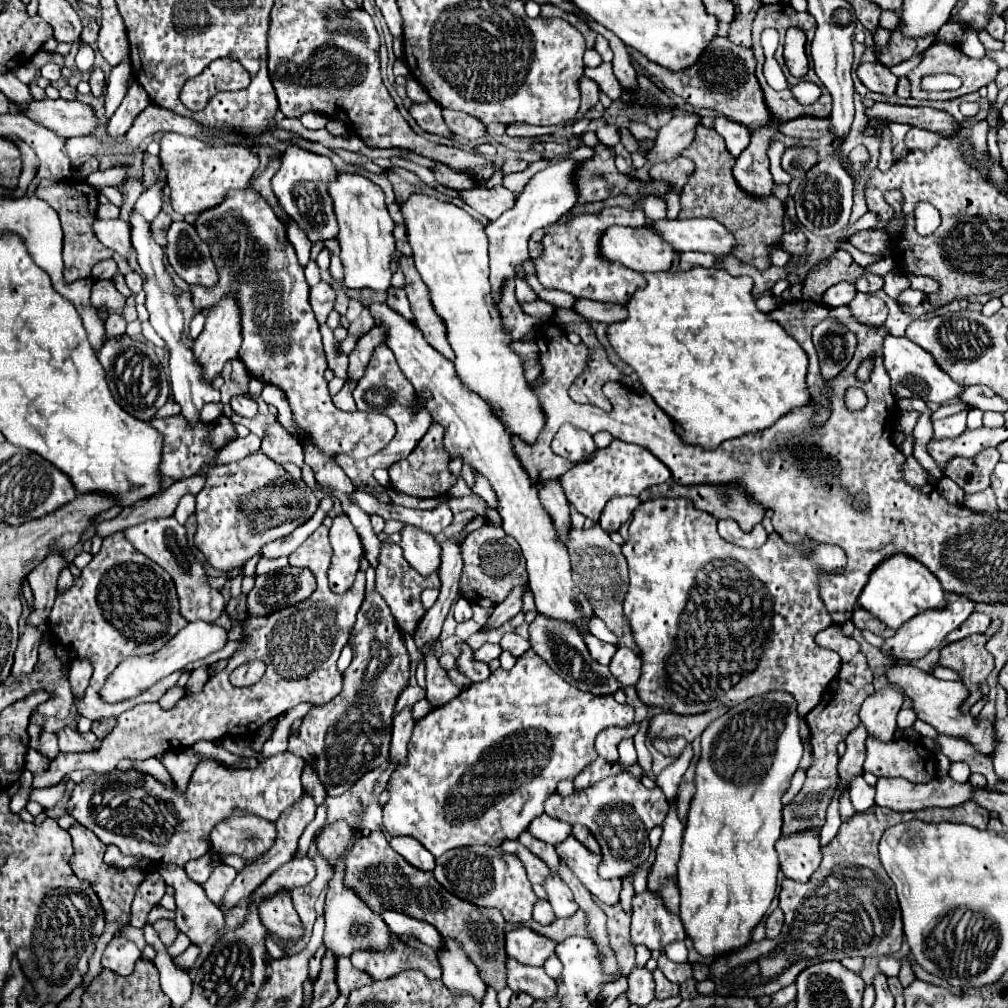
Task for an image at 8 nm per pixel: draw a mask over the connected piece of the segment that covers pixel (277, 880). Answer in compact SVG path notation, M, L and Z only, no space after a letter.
M292 857L282 869L276 869L250 897L250 901L260 903L264 897L276 893L278 889L292 889L296 885L306 885L316 877L316 865L310 857Z

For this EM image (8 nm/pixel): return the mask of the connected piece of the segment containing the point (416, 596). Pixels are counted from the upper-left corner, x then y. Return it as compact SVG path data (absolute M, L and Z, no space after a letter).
M382 543L380 547L380 557L378 557L378 567L376 567L376 591L384 597L388 603L392 615L396 617L398 627L412 635L422 621L426 609L420 601L420 595L428 587L440 587L440 575L438 571L430 573L430 577L422 577L416 569L410 569L410 563L402 557L402 547L398 543Z

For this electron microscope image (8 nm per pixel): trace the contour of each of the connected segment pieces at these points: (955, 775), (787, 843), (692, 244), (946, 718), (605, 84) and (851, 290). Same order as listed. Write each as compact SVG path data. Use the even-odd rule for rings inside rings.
M952 763L948 775L958 783L966 783L970 777L970 767L966 763Z
M814 829L780 837L776 843L776 851L780 855L782 873L788 879L806 883L822 861L820 831Z
M662 219L654 223L654 229L680 253L700 251L712 253L714 257L722 257L730 255L736 247L734 235L714 219Z
M896 665L896 667L888 669L888 679L894 687L898 687L904 695L908 695L912 699L918 719L932 725L940 735L960 737L960 739L968 741L976 749L976 753L986 755L986 757L994 755L994 749L996 749L994 723L992 721L980 721L970 711L962 711L962 703L968 697L968 691L962 683L936 679L934 675L928 675L928 673L912 667L912 665Z
M602 63L600 67L594 67L594 69L584 69L584 75L590 77L592 81L596 81L600 91L606 93L612 101L620 97L620 83L618 83L618 79L612 73L612 65L610 63Z
M838 283L824 293L824 303L830 307L848 305L854 299L854 295L856 295L856 287L852 283Z

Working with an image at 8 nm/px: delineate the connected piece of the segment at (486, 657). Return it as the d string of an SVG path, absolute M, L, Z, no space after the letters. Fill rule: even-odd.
M482 645L478 651L474 651L474 661L482 661L482 663L490 663L492 659L496 659L502 653L500 645Z

